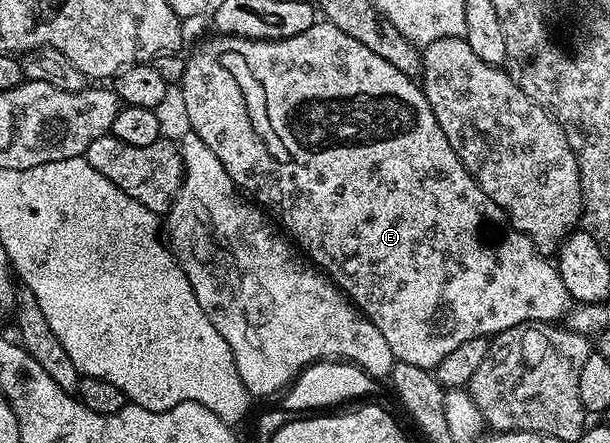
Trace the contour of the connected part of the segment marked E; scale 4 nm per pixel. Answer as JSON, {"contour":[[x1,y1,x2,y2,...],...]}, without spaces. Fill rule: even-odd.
{"contour":[[316,21,304,29,304,33,296,33,296,37,287,39,245,39,219,34,213,38,203,47,189,52,186,60,180,90,182,107,190,122,189,130,216,153,220,165,228,169,228,177,232,177,239,192,245,193,267,212,278,214,277,222,299,248,302,246,307,251,309,262,325,272,346,298,372,321,372,325,384,333,384,341,388,341,390,354,397,362,433,369,452,353,452,349,464,345,464,341,493,337,521,323,554,323,571,308,572,300,568,289,564,289,564,281,560,281,557,266,534,248,527,235,510,226,492,197,480,189,464,161,456,157,456,149,452,149,448,137,444,137,444,129,440,129,440,121,436,121,436,113,432,113,425,93,411,76,400,73,396,65,388,65,384,57,372,53,372,49,360,45,360,41,348,37,348,33,340,33,336,25,325,21]]}

